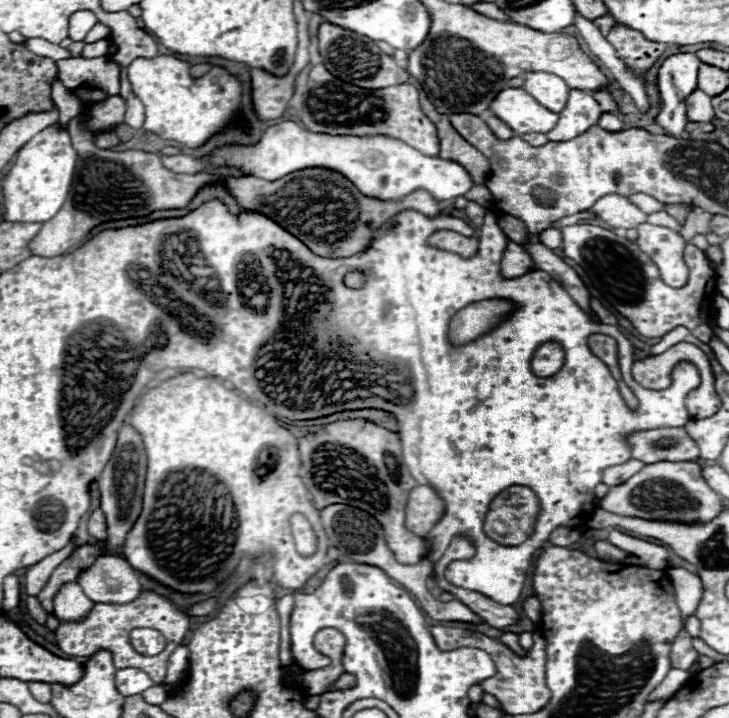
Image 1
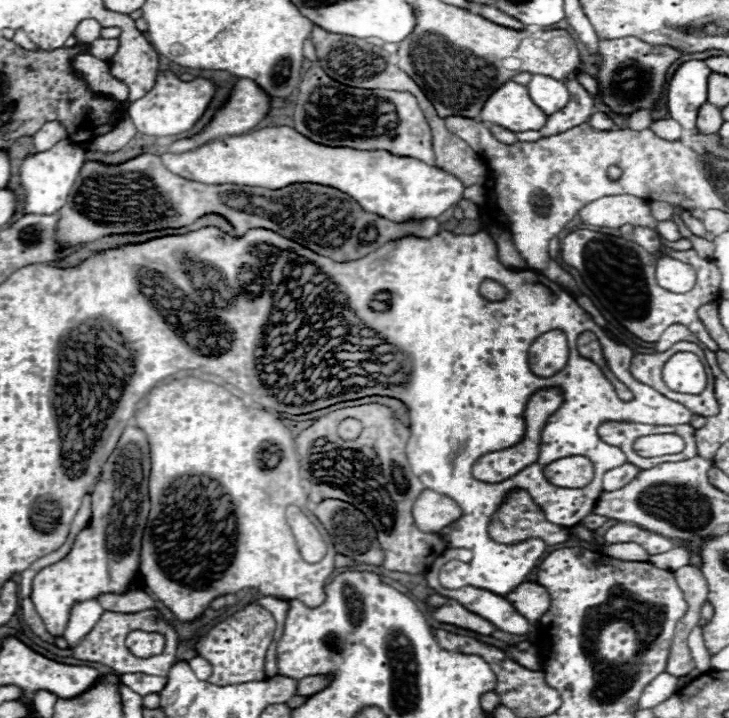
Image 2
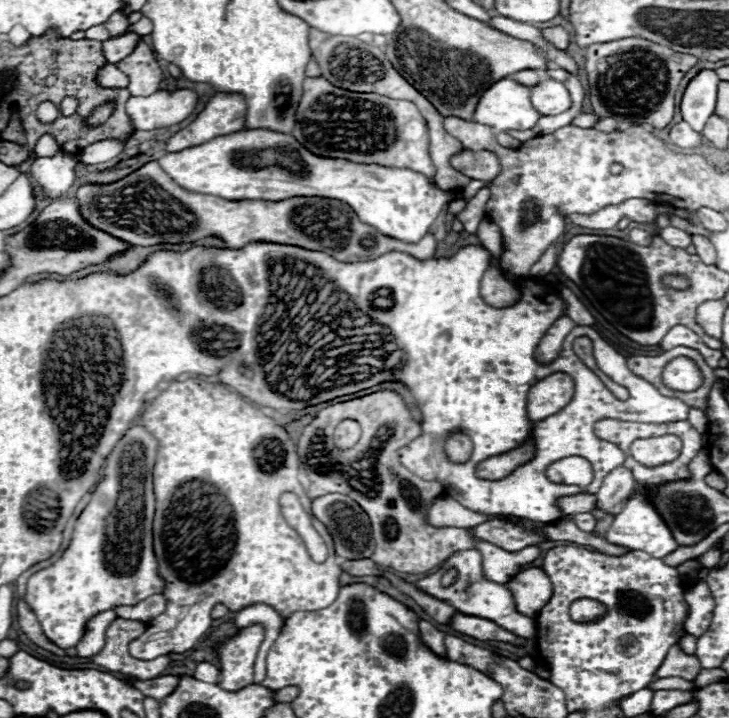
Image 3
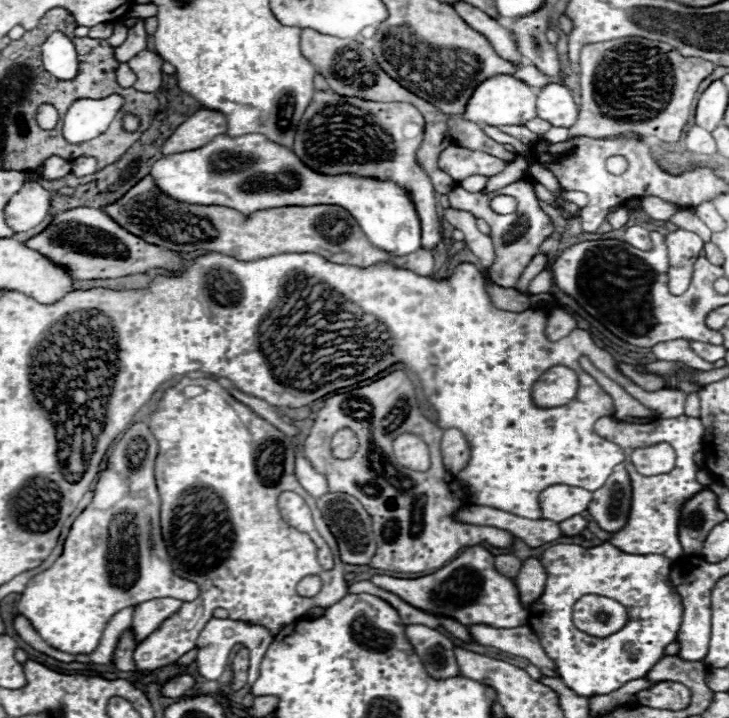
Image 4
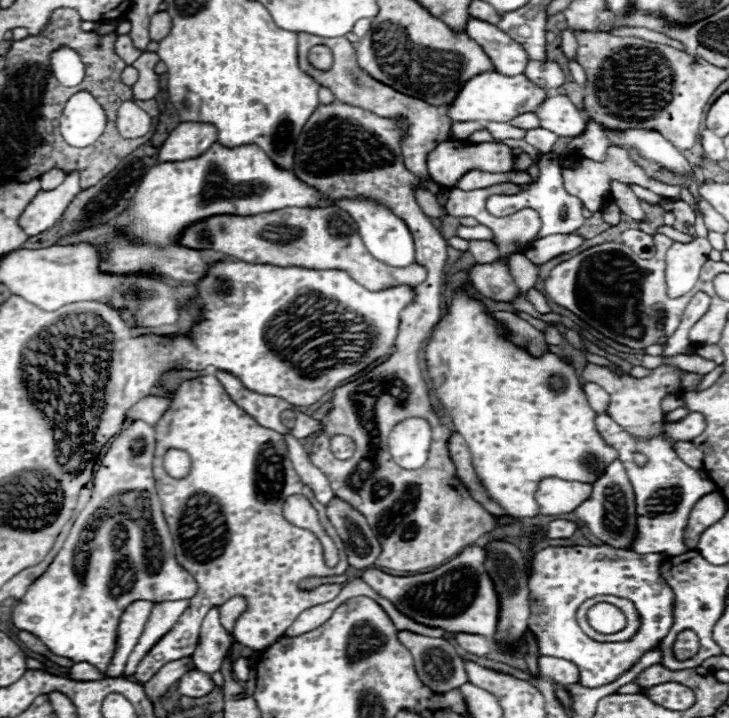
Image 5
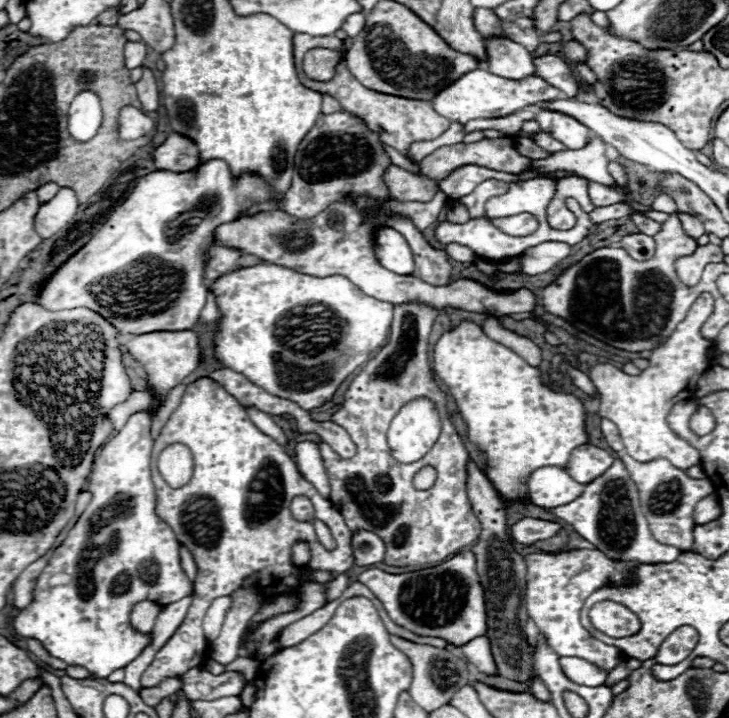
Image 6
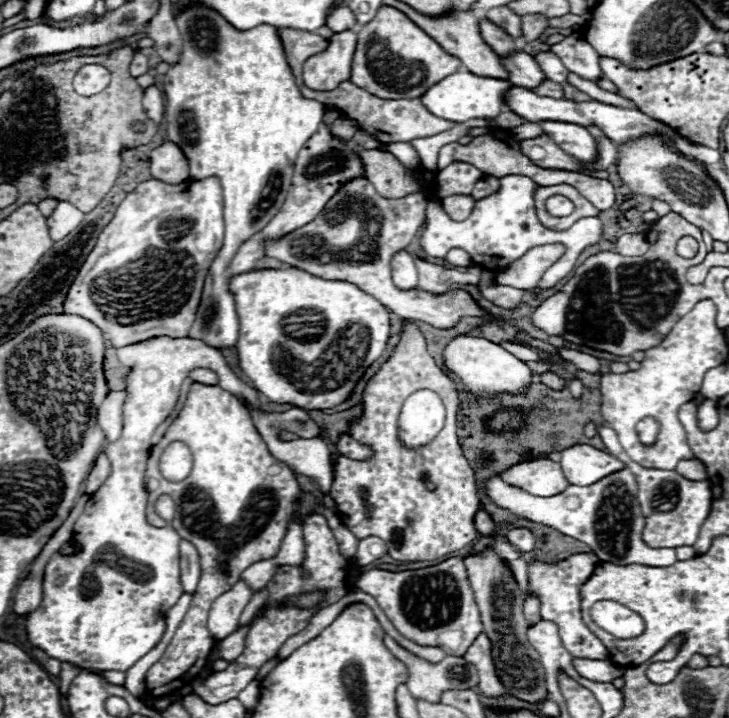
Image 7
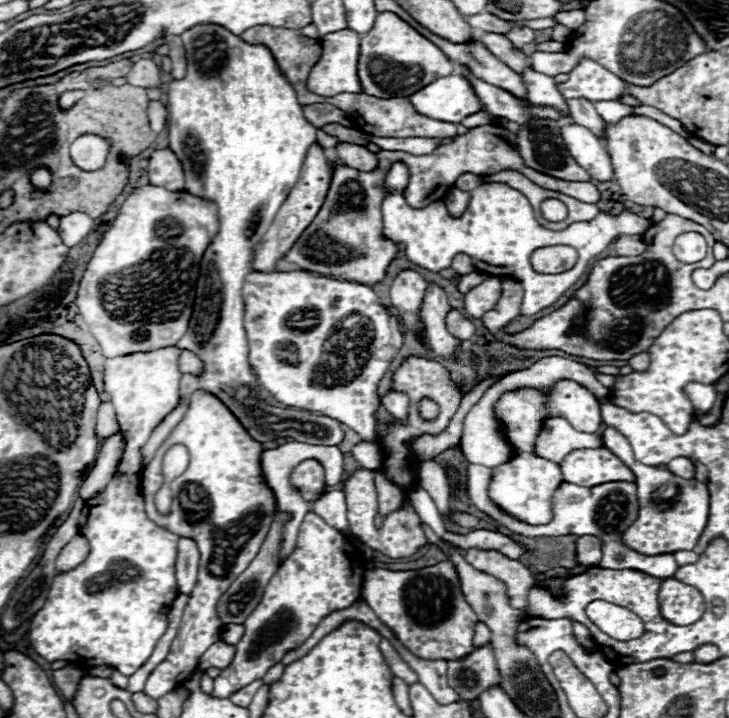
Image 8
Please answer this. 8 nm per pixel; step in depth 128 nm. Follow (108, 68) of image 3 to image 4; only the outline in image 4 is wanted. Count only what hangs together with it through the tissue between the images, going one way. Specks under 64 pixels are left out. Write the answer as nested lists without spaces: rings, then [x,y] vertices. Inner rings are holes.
[[[120,64],[120,70],[116,72],[116,78],[118,78],[120,86],[134,86],[134,82],[136,82],[136,76],[128,68],[128,64]]]

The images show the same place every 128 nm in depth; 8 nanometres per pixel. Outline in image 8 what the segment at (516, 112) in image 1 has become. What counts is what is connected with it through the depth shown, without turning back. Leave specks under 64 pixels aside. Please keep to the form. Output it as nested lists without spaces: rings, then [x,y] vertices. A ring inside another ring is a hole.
[[[584,58],[574,70],[572,78],[564,84],[556,86],[558,92],[568,98],[586,98],[586,100],[616,100],[624,94],[626,82],[616,74],[602,68],[598,62]],[[460,72],[424,86],[420,92],[410,96],[410,102],[424,116],[454,124],[462,122],[470,114],[484,110],[470,80],[464,78]]]

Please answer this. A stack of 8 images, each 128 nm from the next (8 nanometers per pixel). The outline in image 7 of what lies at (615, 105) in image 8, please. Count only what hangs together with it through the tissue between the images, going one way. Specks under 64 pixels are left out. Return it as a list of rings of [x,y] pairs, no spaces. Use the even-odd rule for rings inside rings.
[[[512,88],[506,94],[506,106],[516,112],[518,116],[522,116],[526,122],[540,122],[540,120],[560,120],[560,122],[572,122],[572,124],[580,124],[580,126],[598,126],[614,144],[624,144],[632,138],[640,138],[644,134],[662,134],[670,144],[674,144],[674,130],[668,128],[662,122],[656,122],[652,118],[648,118],[642,112],[636,110],[628,110],[628,108],[618,108],[618,106],[610,106],[610,104],[602,104],[596,100],[590,102],[572,102],[566,98],[544,98],[544,96],[536,96],[534,92],[528,92],[524,88]]]

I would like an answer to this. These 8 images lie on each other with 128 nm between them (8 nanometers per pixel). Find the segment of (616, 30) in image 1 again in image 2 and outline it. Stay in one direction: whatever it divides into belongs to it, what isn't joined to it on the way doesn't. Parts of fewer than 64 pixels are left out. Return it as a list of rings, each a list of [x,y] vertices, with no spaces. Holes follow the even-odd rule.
[[[634,36],[620,40],[606,40],[600,46],[602,68],[598,72],[600,98],[606,106],[620,114],[632,114],[634,110],[652,110],[664,96],[664,82],[668,68],[676,62],[680,52],[668,46],[650,46]]]

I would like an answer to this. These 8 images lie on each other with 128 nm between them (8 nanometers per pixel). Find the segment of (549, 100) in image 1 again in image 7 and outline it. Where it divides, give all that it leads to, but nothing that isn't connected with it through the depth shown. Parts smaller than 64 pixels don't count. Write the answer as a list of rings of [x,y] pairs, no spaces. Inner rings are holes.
[[[540,122],[542,130],[564,148],[570,156],[578,160],[594,160],[596,158],[596,142],[584,126],[570,124],[570,122]]]

